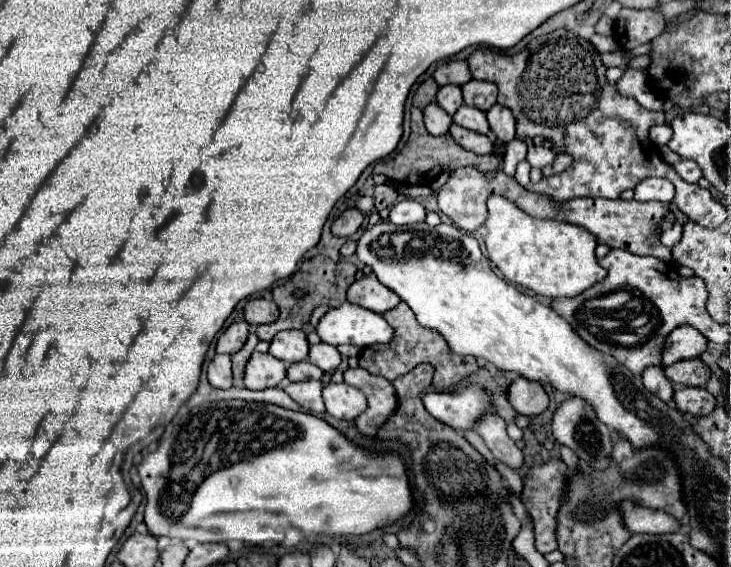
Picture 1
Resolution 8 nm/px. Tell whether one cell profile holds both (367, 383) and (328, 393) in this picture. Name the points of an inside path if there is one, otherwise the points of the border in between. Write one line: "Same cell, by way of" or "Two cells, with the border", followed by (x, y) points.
Two cells, with the border (344, 382), (360, 389), (367, 399), (366, 410), (360, 413), (360, 416), (356, 417), (355, 420)

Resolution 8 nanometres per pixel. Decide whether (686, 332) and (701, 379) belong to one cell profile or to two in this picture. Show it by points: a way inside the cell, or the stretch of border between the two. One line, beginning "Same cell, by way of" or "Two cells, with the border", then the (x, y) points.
Two cells, with the border (665, 368), (669, 367), (670, 365), (673, 365), (674, 363), (677, 363), (678, 361), (683, 361), (688, 357), (692, 359), (699, 358)

